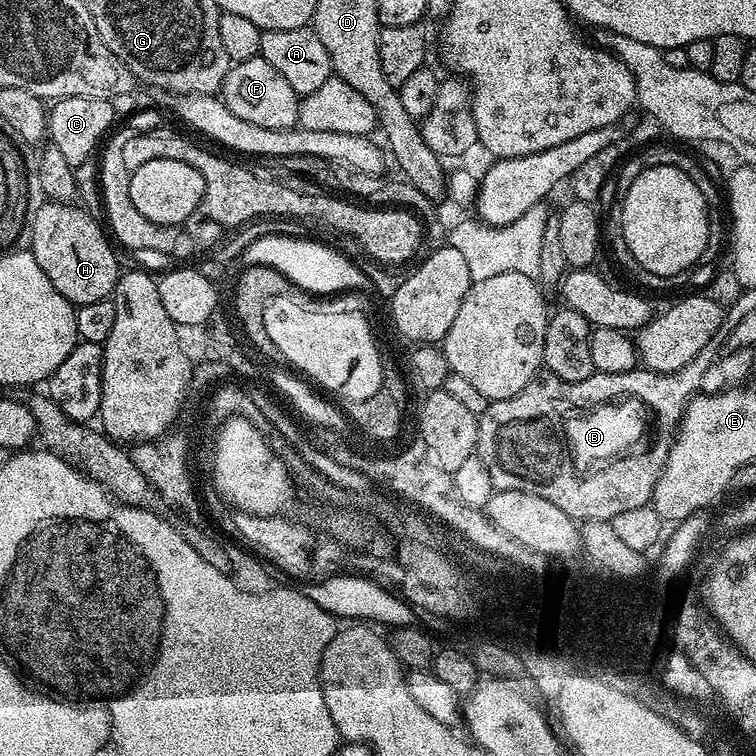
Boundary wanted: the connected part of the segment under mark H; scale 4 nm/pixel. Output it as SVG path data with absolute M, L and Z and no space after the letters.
M75 203L42 204L44 205L37 212L35 209L30 216L30 251L38 266L42 266L42 274L46 274L54 290L58 290L58 294L65 296L74 306L109 299L116 291L116 280L120 276L122 265L116 261L116 256L112 253L113 245L105 229L96 218L88 215Z

